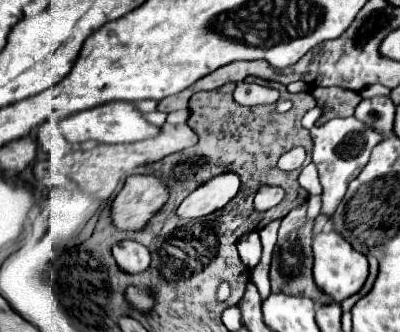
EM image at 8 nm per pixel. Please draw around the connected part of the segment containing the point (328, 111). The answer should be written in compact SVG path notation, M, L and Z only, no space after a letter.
M315 87L313 97L317 99L317 105L325 107L325 113L319 117L317 125L327 123L333 117L349 117L355 111L355 105L361 101L361 95L349 89L339 87Z

